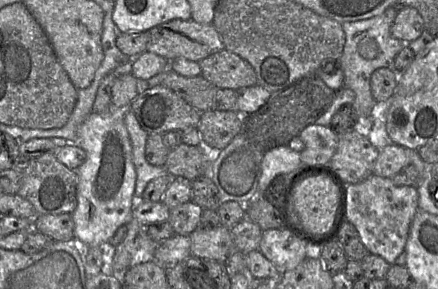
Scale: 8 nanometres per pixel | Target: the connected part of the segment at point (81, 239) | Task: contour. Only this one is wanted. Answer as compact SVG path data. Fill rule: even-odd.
M130 107L111 109L105 113L91 112L82 124L76 141L69 144L77 144L86 153L86 160L76 170L77 184L77 207L73 211L75 241L81 248L105 247L116 231L129 224L132 220L134 205L134 193L136 184L136 171L133 164L132 145L129 133L123 121L124 114Z

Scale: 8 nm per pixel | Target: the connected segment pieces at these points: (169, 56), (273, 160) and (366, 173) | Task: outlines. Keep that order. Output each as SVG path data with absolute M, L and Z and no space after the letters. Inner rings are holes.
M172 20L149 31L147 52L157 54L169 61L184 58L199 63L211 54L224 50L222 39L212 24L200 24L194 20Z
M279 147L265 152L258 182L259 196L262 196L275 177L299 170L300 165L300 153L291 148Z
M355 129L338 135L338 146L328 166L347 185L367 180L373 175L379 150Z

